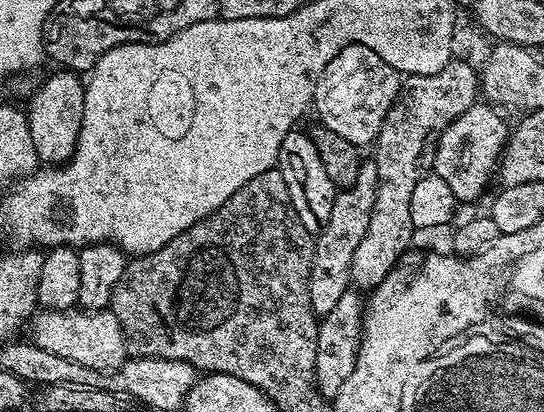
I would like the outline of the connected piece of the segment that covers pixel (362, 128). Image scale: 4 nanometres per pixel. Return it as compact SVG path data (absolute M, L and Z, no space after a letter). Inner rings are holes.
M348 45L328 61L314 90L313 110L318 110L317 122L340 133L344 141L352 141L359 149L373 144L384 125L384 119L401 93L403 76L384 57L372 53L364 45Z

